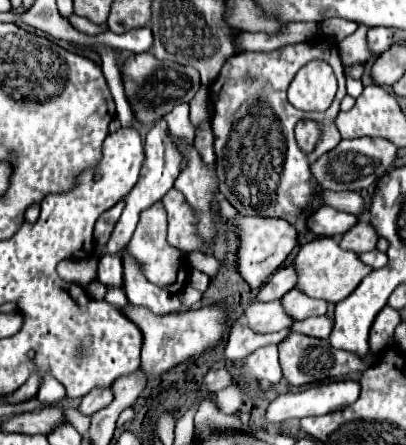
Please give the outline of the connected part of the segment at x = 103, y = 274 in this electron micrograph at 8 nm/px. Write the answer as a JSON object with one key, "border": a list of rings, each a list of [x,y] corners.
{"border":[[[102,257],[98,265],[98,281],[106,287],[122,287],[124,269],[120,257]]]}

